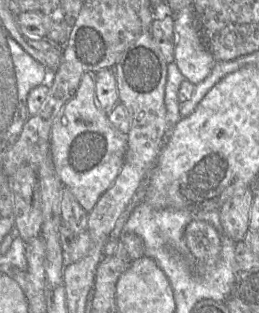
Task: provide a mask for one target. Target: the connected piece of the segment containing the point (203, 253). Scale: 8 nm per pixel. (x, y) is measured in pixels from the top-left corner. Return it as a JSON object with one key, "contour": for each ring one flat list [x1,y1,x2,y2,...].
{"contour":[[193,220,185,229,186,244,195,259,205,266,214,265,222,249,217,230,209,223]]}

